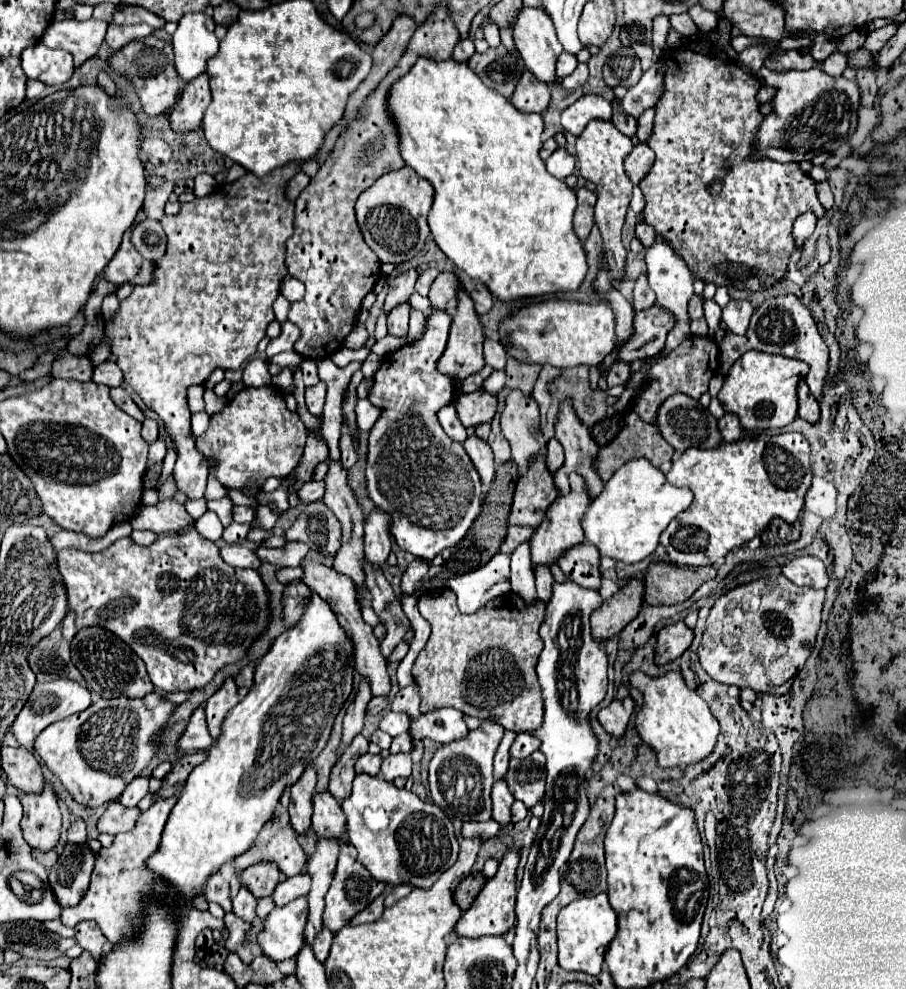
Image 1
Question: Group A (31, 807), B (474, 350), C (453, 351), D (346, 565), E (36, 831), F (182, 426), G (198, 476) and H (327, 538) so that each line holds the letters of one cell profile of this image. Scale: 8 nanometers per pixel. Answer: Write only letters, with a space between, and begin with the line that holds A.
A E
B C
D
F G
H

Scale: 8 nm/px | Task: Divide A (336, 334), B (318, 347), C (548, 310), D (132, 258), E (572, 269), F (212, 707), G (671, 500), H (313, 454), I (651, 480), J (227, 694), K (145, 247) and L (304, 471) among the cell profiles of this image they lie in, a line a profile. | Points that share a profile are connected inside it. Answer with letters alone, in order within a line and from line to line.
A B
C
D
E
F J
G I
H L
K

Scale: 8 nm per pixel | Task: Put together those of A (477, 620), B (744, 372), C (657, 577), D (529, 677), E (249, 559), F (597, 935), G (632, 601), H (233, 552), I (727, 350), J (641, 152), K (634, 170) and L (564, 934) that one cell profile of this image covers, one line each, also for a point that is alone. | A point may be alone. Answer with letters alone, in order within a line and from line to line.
A D
B
C
E H
F L
G
I
J K

